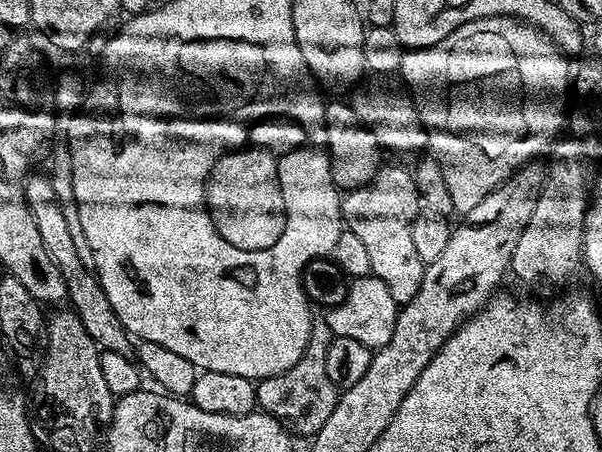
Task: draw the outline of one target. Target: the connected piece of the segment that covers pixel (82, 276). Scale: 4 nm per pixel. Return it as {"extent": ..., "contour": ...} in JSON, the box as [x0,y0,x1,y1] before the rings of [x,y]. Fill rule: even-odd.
{"extent":[24,175,132,354],"contour":[[[31,175],[25,178],[24,192],[32,211],[32,219],[36,219],[36,227],[40,230],[44,251],[48,251],[48,259],[52,259],[52,263],[60,267],[60,275],[64,275],[69,308],[78,316],[80,323],[84,323],[84,331],[92,335],[99,350],[107,349],[129,354],[132,349],[132,338],[120,323],[116,311],[112,311],[112,303],[108,303],[108,295],[104,295],[104,287],[99,283],[93,268],[82,261],[76,252],[72,234],[68,231],[68,223],[64,220],[64,211],[60,211],[58,196],[53,190],[49,176]]]}

